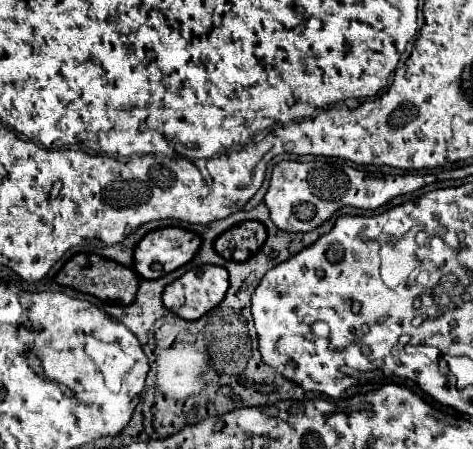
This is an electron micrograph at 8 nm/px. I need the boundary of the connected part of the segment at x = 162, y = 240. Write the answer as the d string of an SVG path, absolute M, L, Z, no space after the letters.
M169 226L149 232L135 248L135 272L141 278L161 278L193 260L201 248L201 236Z

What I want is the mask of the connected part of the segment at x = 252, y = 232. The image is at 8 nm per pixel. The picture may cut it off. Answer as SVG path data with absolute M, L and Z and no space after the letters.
M245 220L231 230L223 232L217 242L215 250L225 258L225 260L235 260L235 262L245 262L253 254L259 252L263 242L267 240L267 230L261 222L257 220Z

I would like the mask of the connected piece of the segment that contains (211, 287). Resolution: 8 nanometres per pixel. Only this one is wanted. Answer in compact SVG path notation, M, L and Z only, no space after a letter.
M205 264L189 270L163 290L163 304L183 320L197 320L215 308L229 288L229 274L223 266Z

